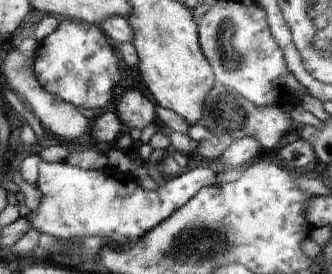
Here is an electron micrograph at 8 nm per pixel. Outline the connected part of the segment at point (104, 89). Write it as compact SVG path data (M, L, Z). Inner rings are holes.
M61 18L58 28L38 42L32 59L32 69L41 86L80 108L102 110L112 98L108 80L120 76L118 56L108 38L94 24L70 22L70 19Z

